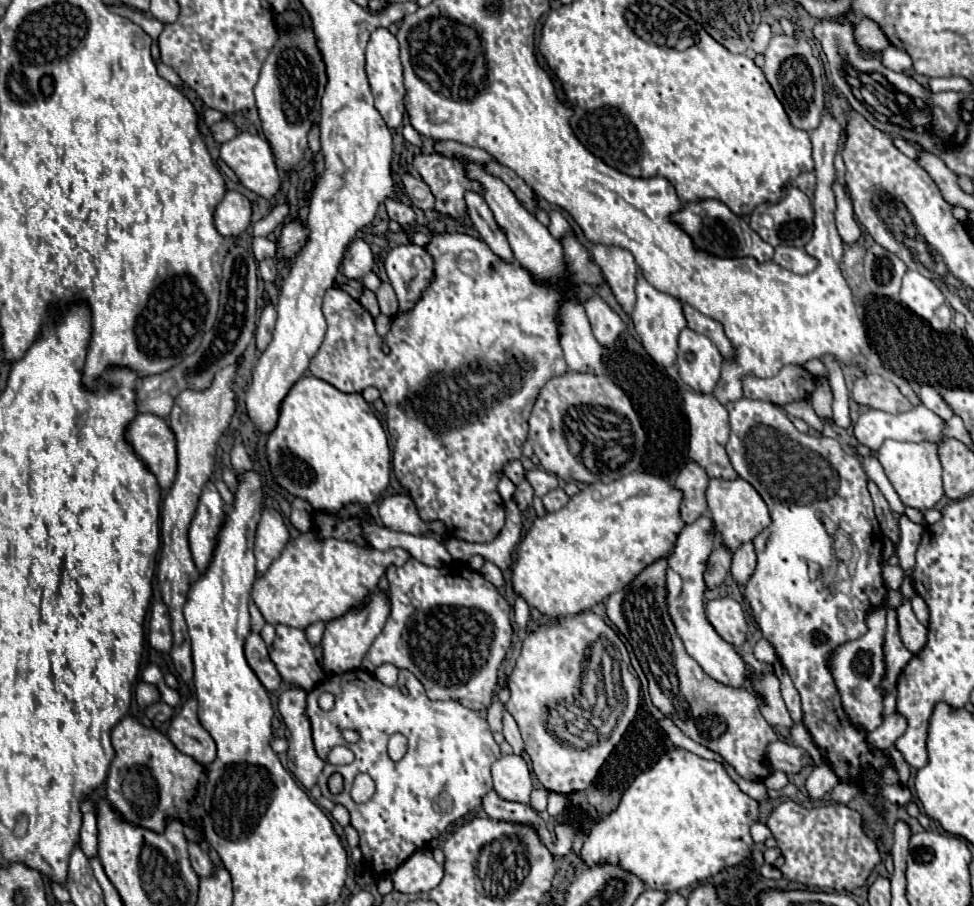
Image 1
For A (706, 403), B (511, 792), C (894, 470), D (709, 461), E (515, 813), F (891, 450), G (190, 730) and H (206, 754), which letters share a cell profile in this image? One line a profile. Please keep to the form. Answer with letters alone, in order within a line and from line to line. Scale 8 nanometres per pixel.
A D
B
C F
E
G H

